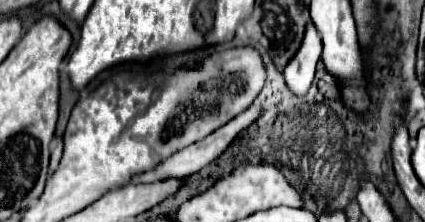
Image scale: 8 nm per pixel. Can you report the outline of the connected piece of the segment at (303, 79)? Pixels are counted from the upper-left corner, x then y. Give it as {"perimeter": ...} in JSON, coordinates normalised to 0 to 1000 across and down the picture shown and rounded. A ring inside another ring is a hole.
{"perimeter":[[[722,99],[722,153],[713,171],[713,198],[704,207],[704,234],[694,234],[694,252],[666,306],[666,342],[699,432],[713,432],[727,405],[741,342],[741,297],[755,261],[758,216],[746,126],[736,117],[736,99]]]}

